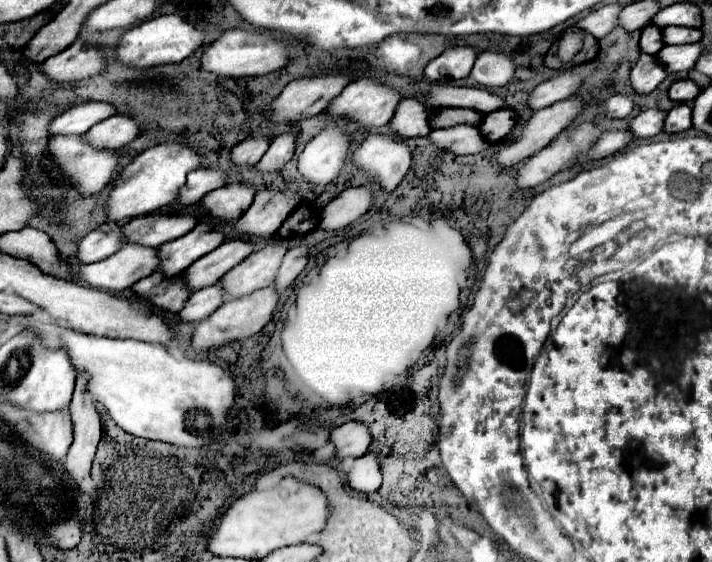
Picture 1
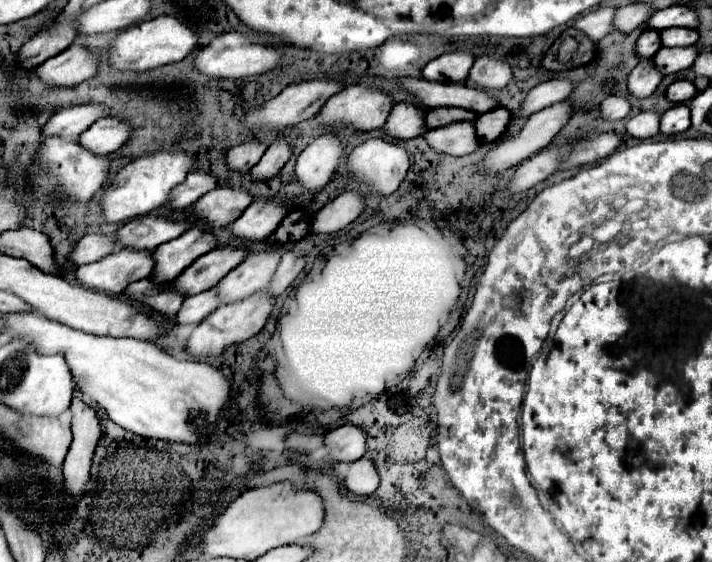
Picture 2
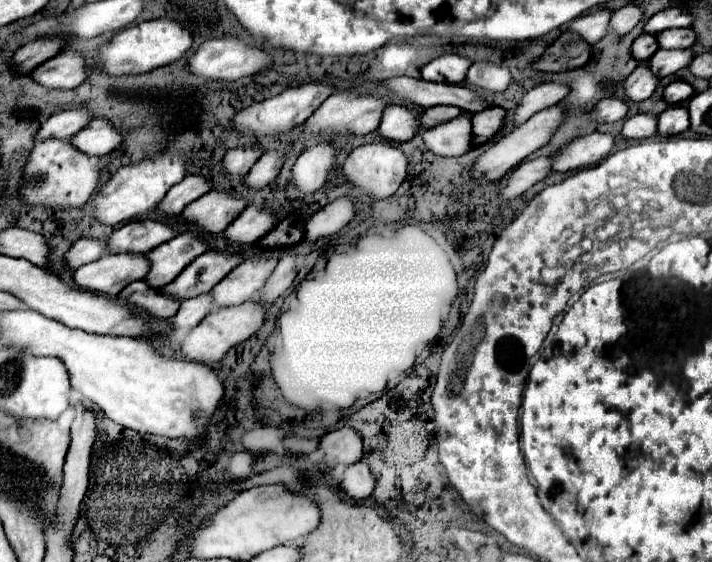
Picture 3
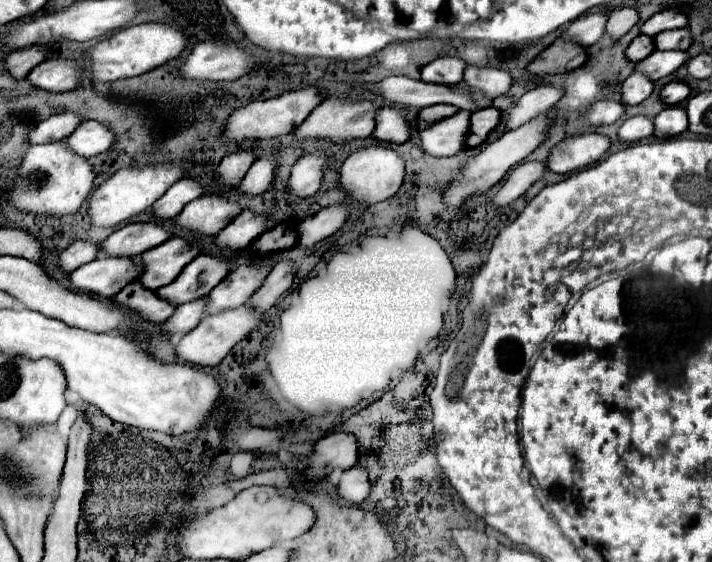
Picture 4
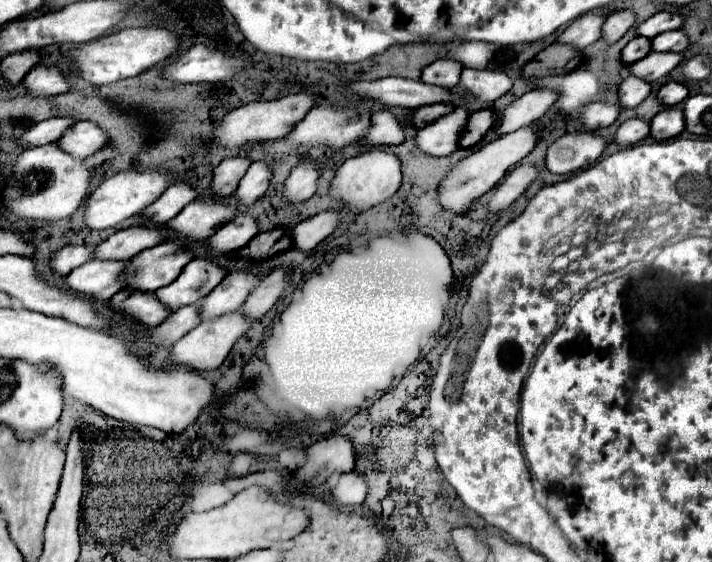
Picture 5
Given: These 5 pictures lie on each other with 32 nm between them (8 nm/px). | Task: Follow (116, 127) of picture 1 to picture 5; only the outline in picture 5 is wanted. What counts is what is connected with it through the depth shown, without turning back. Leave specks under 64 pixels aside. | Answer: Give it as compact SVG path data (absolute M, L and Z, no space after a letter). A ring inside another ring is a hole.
M76 122L58 144L76 158L88 158L110 144L110 136L96 122Z

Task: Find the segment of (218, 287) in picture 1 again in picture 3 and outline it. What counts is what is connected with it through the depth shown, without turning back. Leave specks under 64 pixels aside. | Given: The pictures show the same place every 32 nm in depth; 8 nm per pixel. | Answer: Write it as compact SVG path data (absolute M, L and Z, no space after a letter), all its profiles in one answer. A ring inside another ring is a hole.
M206 292L206 294L184 300L176 316L170 318L170 324L174 328L194 328L210 312L212 312L212 292Z

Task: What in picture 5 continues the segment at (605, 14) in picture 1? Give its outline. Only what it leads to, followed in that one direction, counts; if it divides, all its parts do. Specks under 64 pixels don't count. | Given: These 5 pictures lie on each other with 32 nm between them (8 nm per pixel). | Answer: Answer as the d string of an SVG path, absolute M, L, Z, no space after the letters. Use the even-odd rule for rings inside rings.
M588 12L580 18L576 18L560 36L558 36L558 42L566 42L566 44L572 44L580 50L584 50L586 46L594 44L600 36L602 36L602 24L604 24L604 16L600 14L594 14L594 12Z

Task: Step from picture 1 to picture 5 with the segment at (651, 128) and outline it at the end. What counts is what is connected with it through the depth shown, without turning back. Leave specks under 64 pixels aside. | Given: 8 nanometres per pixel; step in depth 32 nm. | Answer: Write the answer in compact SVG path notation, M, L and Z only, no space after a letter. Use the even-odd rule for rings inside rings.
M630 118L616 130L616 142L622 146L636 144L650 136L650 122L644 118Z

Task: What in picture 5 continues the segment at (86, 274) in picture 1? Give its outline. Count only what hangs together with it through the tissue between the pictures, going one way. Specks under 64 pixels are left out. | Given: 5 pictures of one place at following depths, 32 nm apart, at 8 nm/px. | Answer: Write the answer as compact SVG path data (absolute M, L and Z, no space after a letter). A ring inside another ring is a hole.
M90 260L66 276L66 284L72 292L94 298L110 300L126 284L126 262L124 260Z

